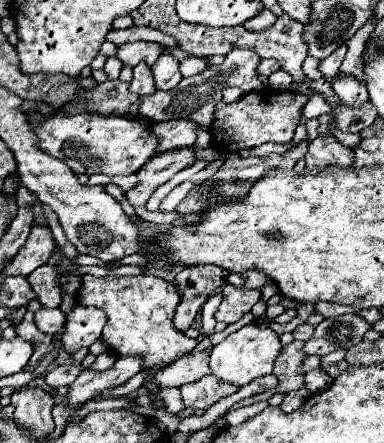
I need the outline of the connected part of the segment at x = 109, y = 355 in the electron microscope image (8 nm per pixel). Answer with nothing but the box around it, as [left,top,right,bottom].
[89,350,117,370]

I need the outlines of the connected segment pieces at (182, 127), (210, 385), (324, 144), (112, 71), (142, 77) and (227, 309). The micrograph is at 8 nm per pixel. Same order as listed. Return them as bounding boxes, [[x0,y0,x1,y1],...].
[[153,120,199,152],[181,376,237,408],[305,134,353,168],[103,58,123,80],[129,64,155,96],[215,284,261,324]]

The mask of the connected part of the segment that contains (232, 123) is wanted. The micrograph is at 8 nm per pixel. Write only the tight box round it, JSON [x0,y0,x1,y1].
[211,88,307,152]

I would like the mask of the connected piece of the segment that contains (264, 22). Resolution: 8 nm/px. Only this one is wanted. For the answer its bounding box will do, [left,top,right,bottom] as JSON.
[243,10,277,32]

